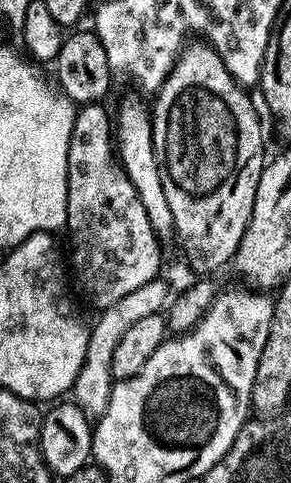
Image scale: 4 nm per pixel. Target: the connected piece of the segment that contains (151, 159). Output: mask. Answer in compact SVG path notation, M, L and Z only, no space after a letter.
M125 97L117 105L115 113L115 149L119 154L121 168L137 188L137 198L151 219L151 227L159 235L173 233L171 207L167 207L167 195L163 195L163 179L159 179L159 167L153 150L153 118L148 104L143 105L133 97Z

